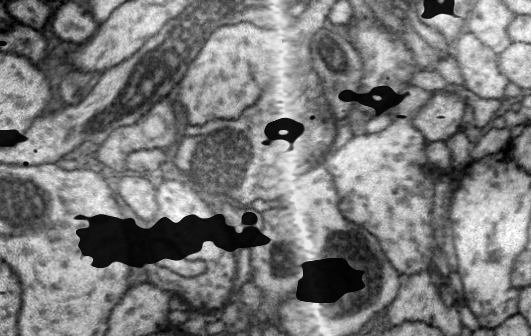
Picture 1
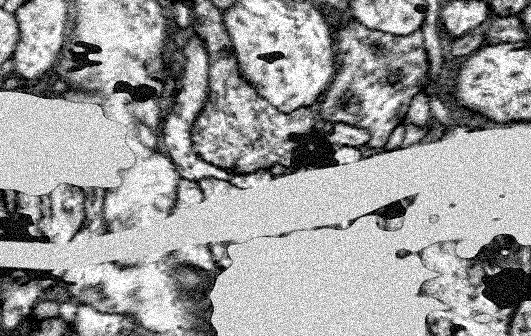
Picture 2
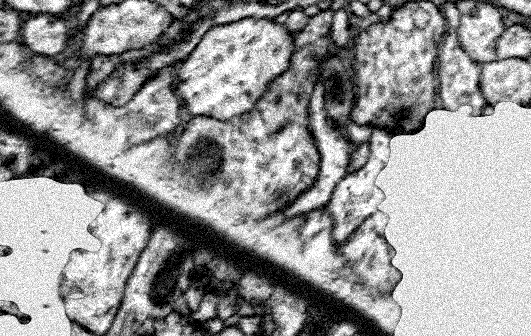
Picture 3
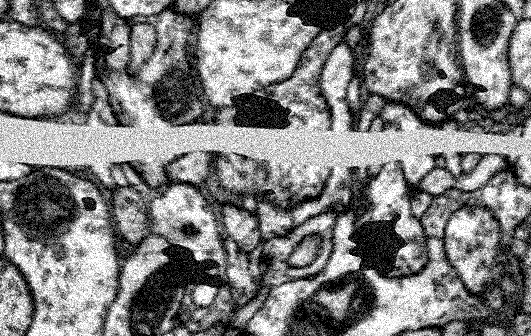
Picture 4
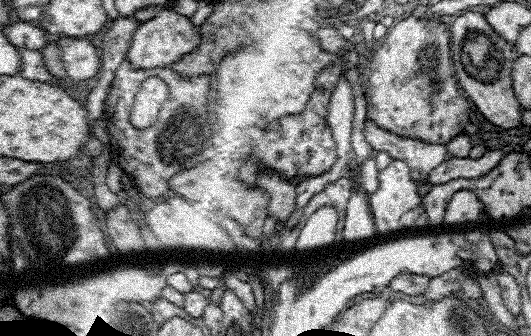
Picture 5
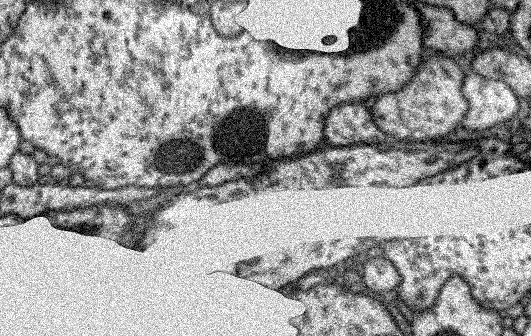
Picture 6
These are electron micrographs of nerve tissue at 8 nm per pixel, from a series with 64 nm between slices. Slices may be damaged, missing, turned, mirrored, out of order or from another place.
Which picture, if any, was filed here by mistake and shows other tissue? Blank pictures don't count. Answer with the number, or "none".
6

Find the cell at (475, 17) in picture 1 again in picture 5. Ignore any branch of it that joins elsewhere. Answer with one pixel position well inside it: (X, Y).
(507, 20)

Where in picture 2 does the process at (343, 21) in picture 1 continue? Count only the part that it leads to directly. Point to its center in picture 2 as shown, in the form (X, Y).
(182, 12)

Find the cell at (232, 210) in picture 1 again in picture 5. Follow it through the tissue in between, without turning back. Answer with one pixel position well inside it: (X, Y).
(248, 206)

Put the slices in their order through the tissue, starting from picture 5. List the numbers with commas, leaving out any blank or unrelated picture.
5, 4, 2, 3, 1

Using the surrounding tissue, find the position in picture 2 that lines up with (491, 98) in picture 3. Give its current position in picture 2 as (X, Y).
(9, 50)

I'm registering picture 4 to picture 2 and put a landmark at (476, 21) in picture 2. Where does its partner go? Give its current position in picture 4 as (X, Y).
(49, 0)

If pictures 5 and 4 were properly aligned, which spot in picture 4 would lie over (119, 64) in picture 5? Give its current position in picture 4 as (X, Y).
(110, 11)

